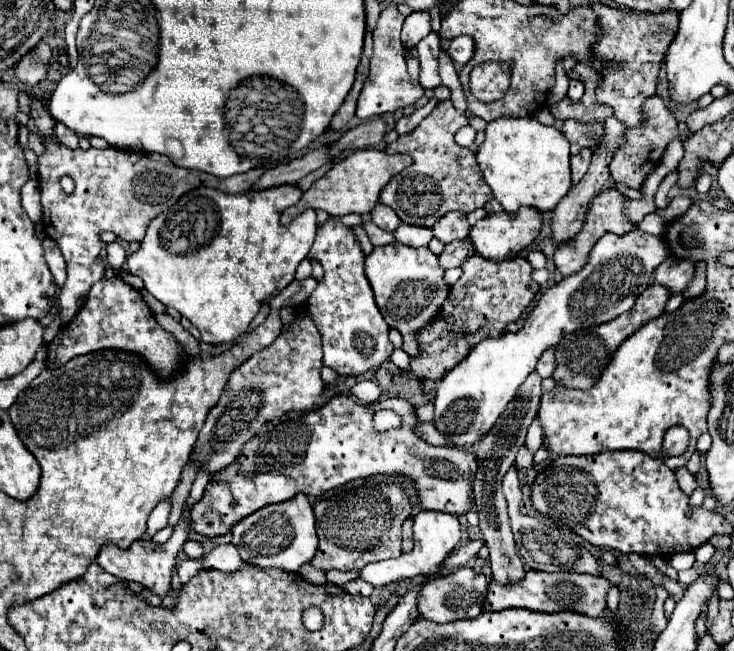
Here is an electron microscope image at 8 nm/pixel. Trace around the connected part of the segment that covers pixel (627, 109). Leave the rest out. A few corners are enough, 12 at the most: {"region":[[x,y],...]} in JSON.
{"region":[[594,4],[606,68],[596,98],[628,128],[656,94],[678,12]]}

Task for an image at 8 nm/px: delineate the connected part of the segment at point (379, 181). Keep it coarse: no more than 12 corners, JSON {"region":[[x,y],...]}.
{"region":[[356,150],[332,164],[302,204],[330,216],[364,214],[412,162]]}

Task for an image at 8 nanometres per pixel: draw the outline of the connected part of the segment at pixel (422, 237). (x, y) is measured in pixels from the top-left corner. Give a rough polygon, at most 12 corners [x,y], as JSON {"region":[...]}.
{"region":[[400,224],[396,240],[406,246],[428,246],[432,228]]}

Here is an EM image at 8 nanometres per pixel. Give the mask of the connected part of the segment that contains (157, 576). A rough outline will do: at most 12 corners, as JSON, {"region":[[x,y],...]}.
{"region":[[205,467],[166,544],[138,540],[128,550],[104,544],[96,562],[118,580],[164,598],[176,554],[190,532],[190,510],[210,477]]}

